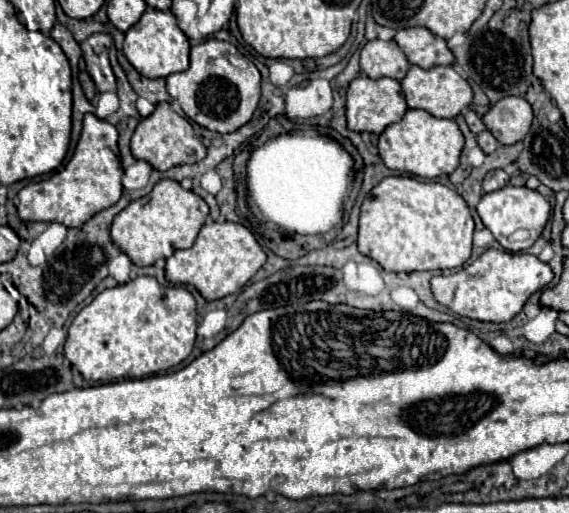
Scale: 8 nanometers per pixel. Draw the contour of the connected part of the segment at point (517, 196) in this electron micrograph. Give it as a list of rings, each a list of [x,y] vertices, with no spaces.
[[[504,186],[496,192],[484,194],[480,204],[476,206],[478,216],[482,218],[484,226],[494,234],[494,238],[510,252],[522,252],[528,250],[538,236],[542,234],[548,218],[550,218],[550,204],[548,200],[538,194],[536,190],[530,190],[526,186]]]

